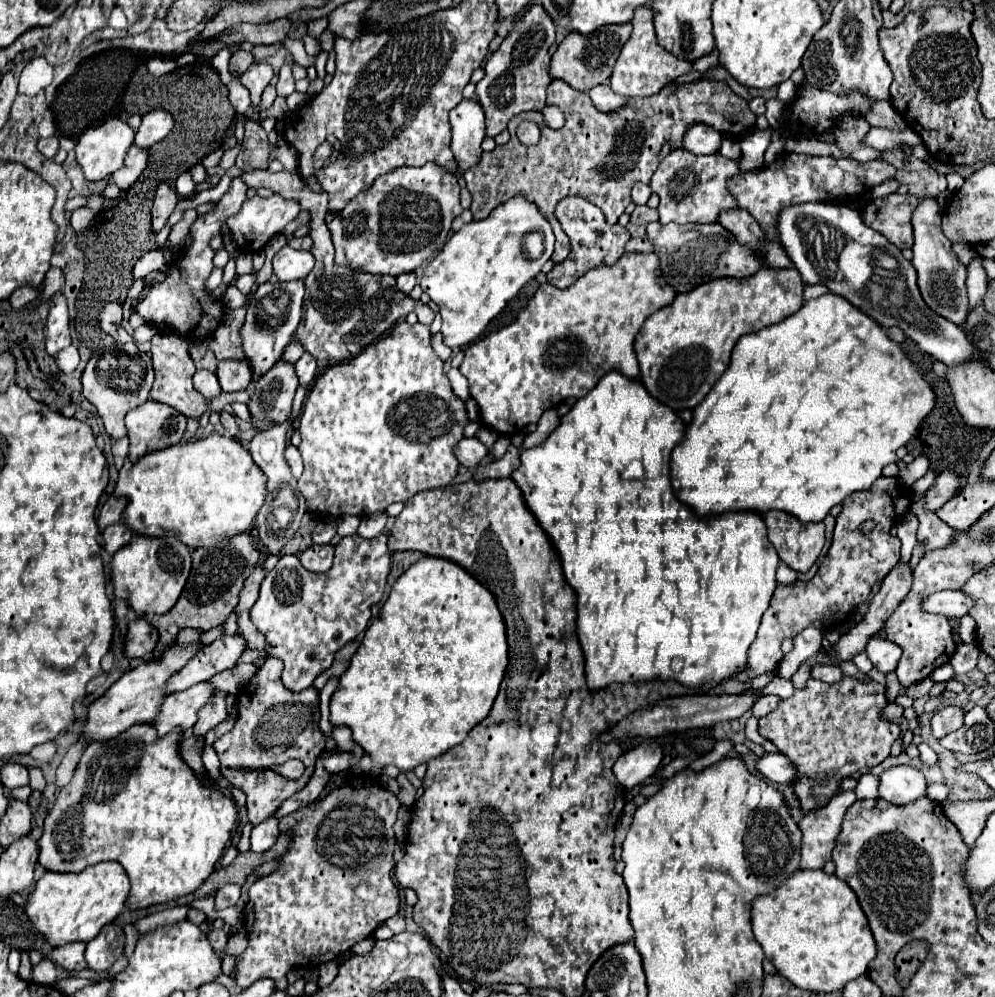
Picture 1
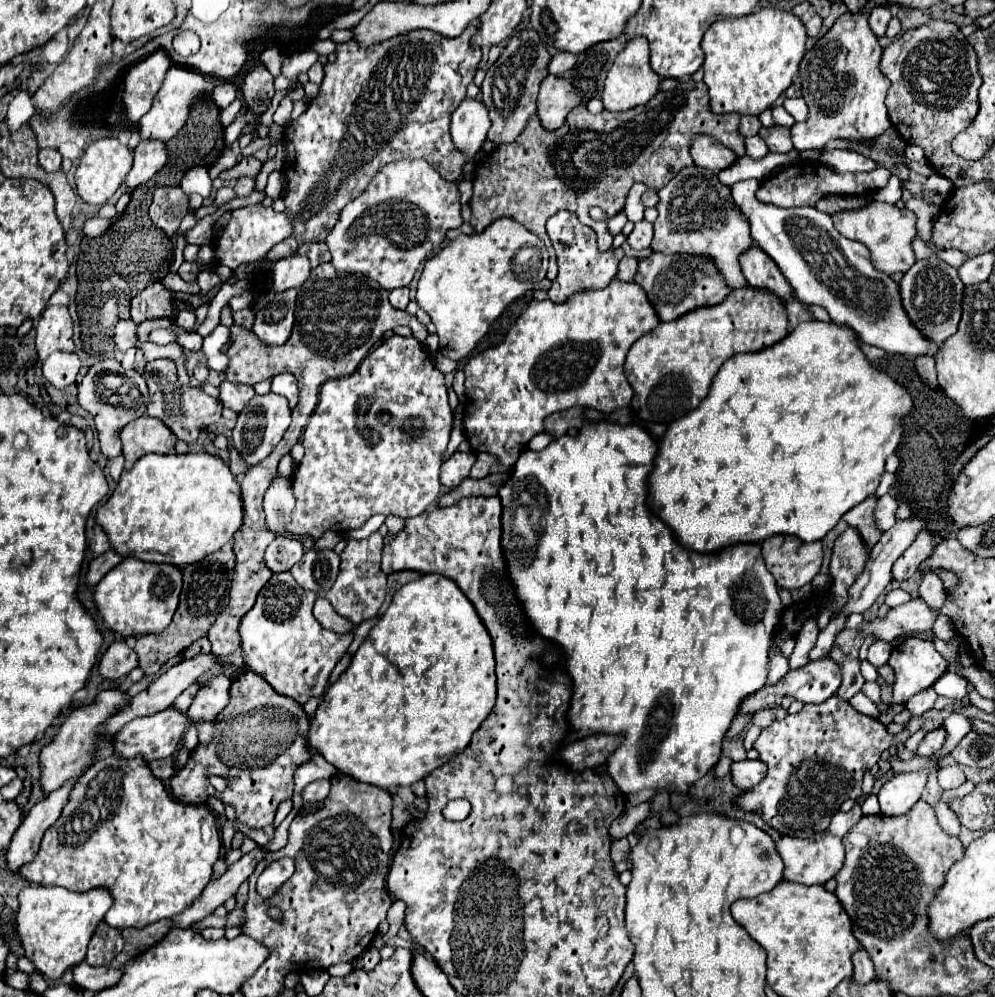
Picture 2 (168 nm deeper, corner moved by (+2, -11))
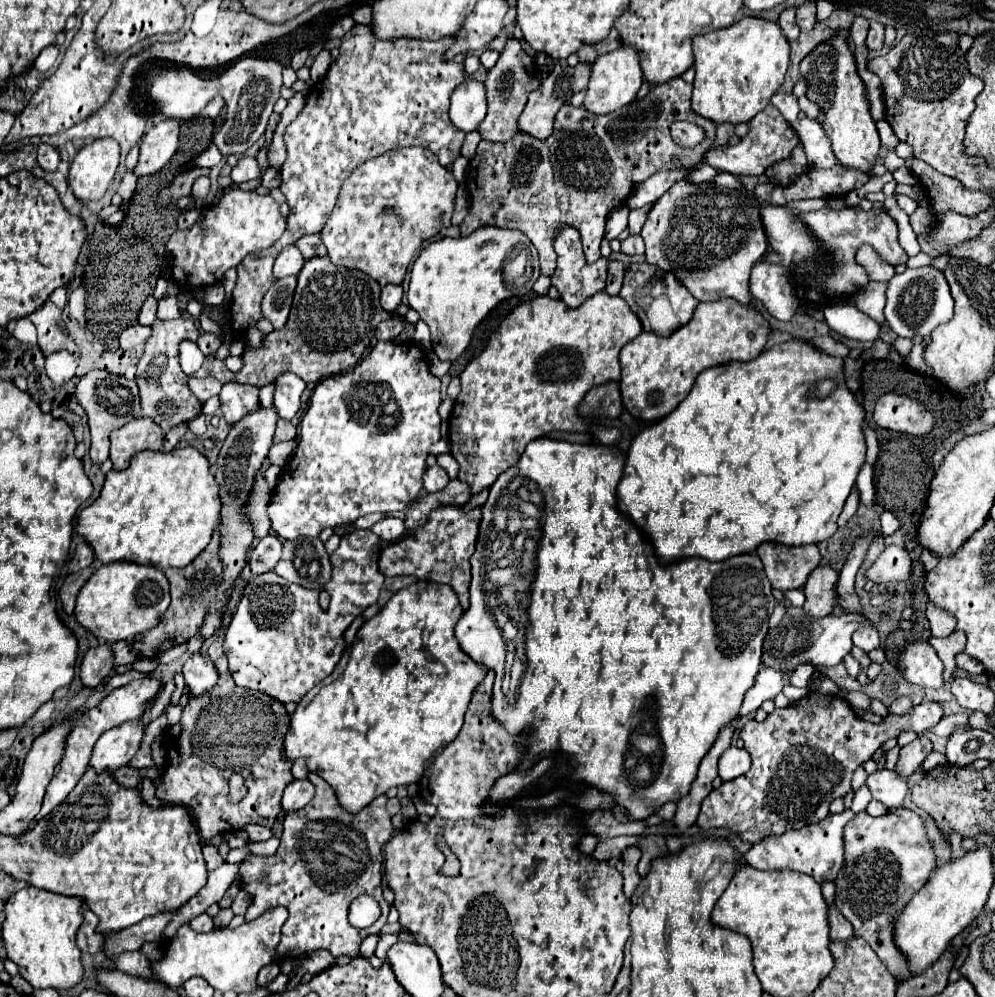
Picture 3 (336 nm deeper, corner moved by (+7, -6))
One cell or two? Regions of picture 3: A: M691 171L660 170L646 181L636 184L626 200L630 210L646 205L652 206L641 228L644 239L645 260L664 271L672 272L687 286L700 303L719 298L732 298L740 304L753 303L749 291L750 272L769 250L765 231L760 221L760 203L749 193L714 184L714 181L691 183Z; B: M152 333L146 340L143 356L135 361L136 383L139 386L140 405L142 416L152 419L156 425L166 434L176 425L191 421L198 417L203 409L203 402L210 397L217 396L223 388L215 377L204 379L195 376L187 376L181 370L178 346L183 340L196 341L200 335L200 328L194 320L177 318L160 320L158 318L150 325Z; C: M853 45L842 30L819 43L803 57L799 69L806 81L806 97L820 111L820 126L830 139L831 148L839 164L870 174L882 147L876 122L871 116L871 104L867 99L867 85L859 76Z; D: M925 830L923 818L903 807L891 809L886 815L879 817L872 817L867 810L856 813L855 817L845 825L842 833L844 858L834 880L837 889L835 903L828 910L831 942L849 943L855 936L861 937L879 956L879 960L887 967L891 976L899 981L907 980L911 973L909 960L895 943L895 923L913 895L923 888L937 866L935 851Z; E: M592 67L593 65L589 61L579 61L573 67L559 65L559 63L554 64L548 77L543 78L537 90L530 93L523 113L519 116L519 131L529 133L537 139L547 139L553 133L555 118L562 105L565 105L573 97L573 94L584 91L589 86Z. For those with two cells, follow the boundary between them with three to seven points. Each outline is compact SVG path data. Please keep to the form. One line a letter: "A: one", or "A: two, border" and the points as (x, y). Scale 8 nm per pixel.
A: two, border (687, 171), (669, 188), (651, 205)
B: two, border (189, 376), (187, 386), (202, 402)
C: one
D: two, border (834, 905), (852, 927), (856, 935)
E: one

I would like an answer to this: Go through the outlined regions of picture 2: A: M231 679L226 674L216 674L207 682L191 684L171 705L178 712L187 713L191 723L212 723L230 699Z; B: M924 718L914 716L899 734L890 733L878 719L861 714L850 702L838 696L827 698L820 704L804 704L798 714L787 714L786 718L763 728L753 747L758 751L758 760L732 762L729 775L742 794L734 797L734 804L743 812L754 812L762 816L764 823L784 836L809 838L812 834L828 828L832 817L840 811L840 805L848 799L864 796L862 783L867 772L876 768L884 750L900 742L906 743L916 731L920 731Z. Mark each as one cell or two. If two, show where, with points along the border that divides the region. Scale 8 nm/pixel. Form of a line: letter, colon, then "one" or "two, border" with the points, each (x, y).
A: two, border (200, 685), (187, 708), (187, 712)
B: two, border (759, 758), (766, 767), (763, 778), (755, 785), (742, 791)

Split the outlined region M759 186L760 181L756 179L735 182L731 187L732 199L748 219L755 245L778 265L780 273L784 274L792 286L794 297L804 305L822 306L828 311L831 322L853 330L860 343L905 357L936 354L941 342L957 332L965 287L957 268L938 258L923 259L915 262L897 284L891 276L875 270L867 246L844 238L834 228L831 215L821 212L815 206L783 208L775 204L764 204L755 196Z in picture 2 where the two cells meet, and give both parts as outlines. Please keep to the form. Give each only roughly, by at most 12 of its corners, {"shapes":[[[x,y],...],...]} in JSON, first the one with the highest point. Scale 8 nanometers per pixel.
{"shapes":[[[732,199],[795,298],[860,343],[936,354],[867,246],[815,206]],[[938,258],[900,280],[907,318],[929,342],[957,332],[963,284]]]}

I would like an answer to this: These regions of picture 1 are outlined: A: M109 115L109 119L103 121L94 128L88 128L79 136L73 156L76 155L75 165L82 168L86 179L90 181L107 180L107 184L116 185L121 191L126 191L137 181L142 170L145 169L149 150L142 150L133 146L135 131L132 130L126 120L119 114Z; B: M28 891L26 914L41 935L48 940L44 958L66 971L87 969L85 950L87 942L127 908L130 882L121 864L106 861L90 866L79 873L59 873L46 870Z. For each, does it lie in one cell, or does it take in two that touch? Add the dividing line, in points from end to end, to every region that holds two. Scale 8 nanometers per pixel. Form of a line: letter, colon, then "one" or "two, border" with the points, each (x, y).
A: two, border (133, 146), (125, 153), (121, 166), (107, 179)
B: two, border (85, 944), (82, 941), (73, 941), (59, 946), (48, 947)

